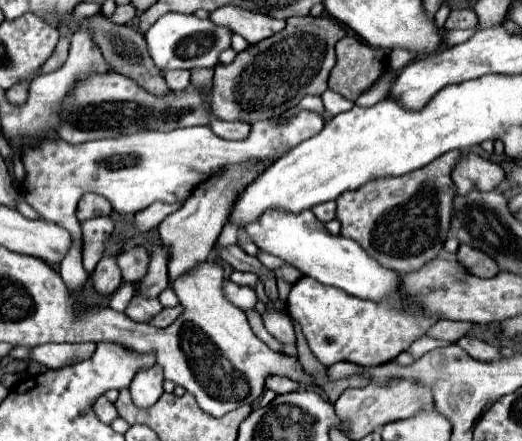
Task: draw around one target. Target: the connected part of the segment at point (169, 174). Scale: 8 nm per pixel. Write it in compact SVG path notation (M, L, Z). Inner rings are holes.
M304 109L286 121L276 123L276 119L264 119L264 121L252 123L252 131L250 131L248 139L242 139L242 141L220 139L212 133L210 127L186 127L186 129L174 129L168 133L166 131L138 131L136 135L122 135L116 139L102 139L102 141L86 141L80 145L70 145L70 143L64 143L62 139L44 141L36 147L26 147L22 153L22 163L26 167L28 177L22 183L20 193L34 207L34 211L40 215L40 219L58 223L60 227L64 227L72 235L74 247L72 247L72 251L66 253L68 257L64 259L64 265L62 265L62 277L70 289L80 289L88 277L88 273L82 267L82 253L80 253L82 229L80 229L80 221L76 219L76 205L84 193L92 191L92 193L104 195L112 203L114 211L118 211L118 213L136 213L136 211L146 209L148 205L152 205L156 201L184 203L186 199L190 199L194 195L194 191L202 183L206 183L214 173L222 171L224 165L246 163L250 159L274 163L284 153L288 153L292 147L296 147L298 143L320 133L322 127L324 127L324 117L318 115L316 111Z

